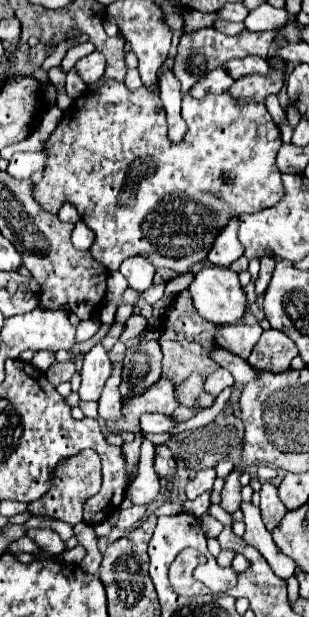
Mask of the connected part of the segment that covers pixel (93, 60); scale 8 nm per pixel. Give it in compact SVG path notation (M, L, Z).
M91 52L89 56L81 58L77 64L75 64L75 70L79 74L79 78L85 82L85 84L93 84L97 82L103 72L105 72L105 58L101 52Z

